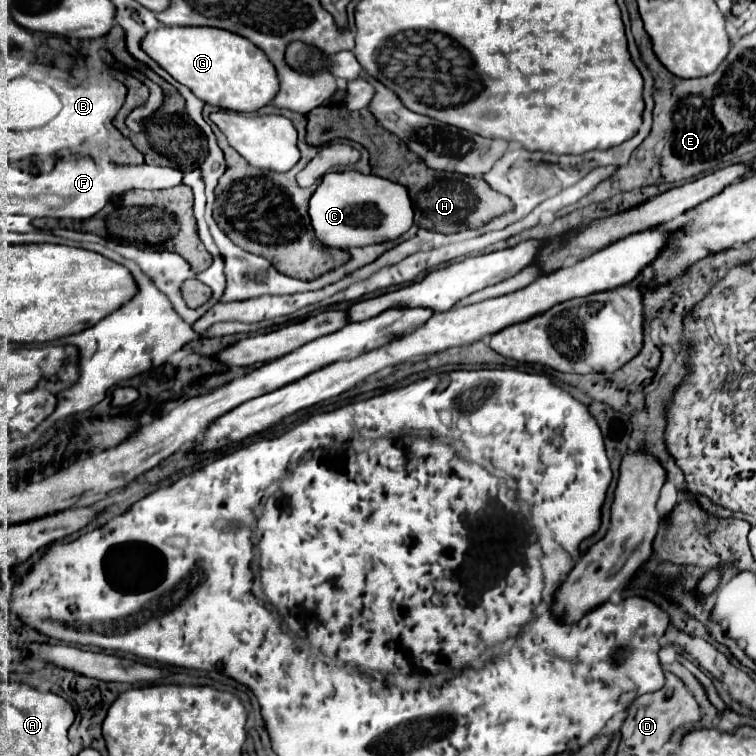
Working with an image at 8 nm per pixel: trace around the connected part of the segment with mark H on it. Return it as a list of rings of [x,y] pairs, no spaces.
[[[333,106],[333,136],[345,136],[363,144],[371,154],[373,174],[387,180],[395,180],[397,184],[403,184],[409,190],[409,198],[415,210],[415,222],[425,230],[451,234],[463,228],[477,228],[483,222],[511,210],[511,200],[495,192],[483,178],[469,178],[455,172],[439,172],[427,168],[427,164],[423,164],[419,156],[415,156],[407,146],[395,140],[395,136],[387,134],[385,128],[379,128],[379,124],[375,124],[375,118],[371,118],[365,108],[347,112],[345,108]]]

